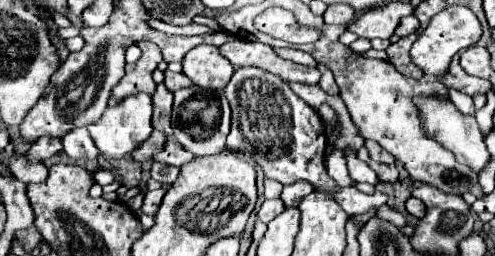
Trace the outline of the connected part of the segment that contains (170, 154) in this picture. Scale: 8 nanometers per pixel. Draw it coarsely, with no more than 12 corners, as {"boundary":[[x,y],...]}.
{"boundary":[[168,138],[166,150],[154,154],[154,160],[182,166],[194,160],[190,152]]}

